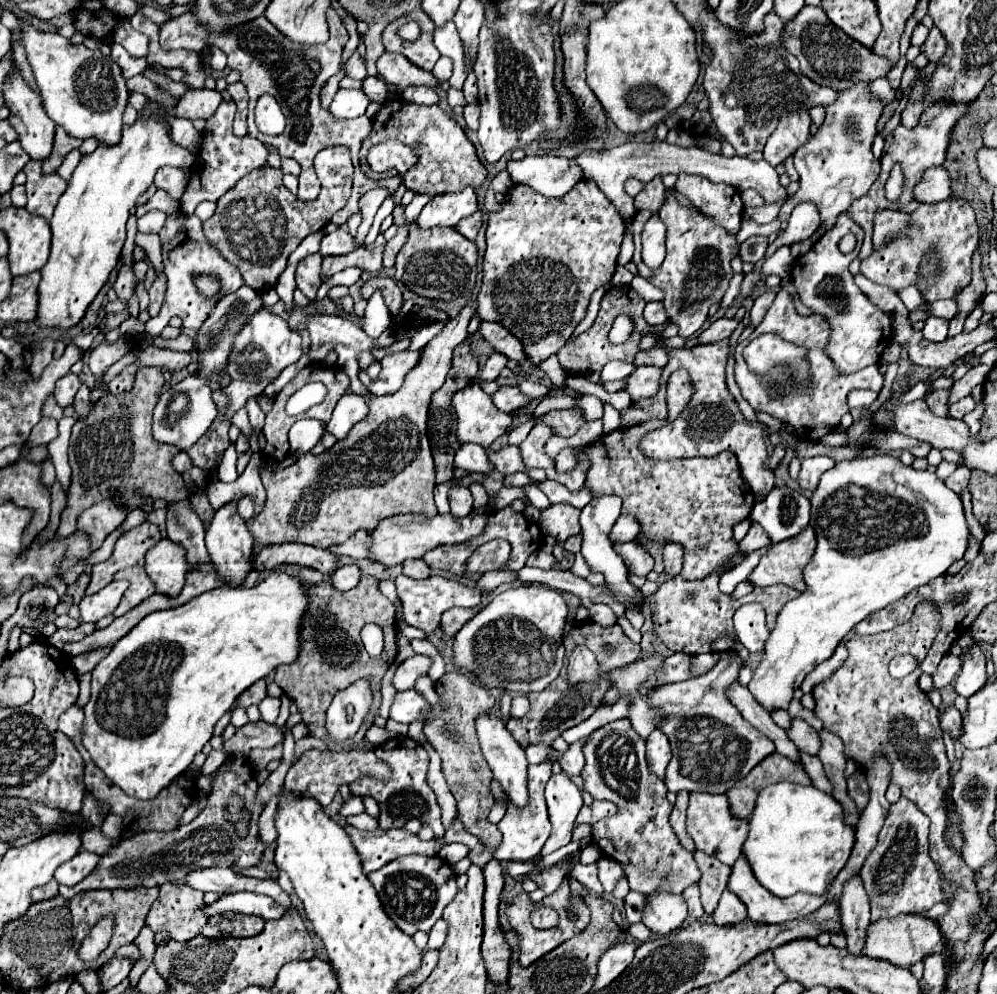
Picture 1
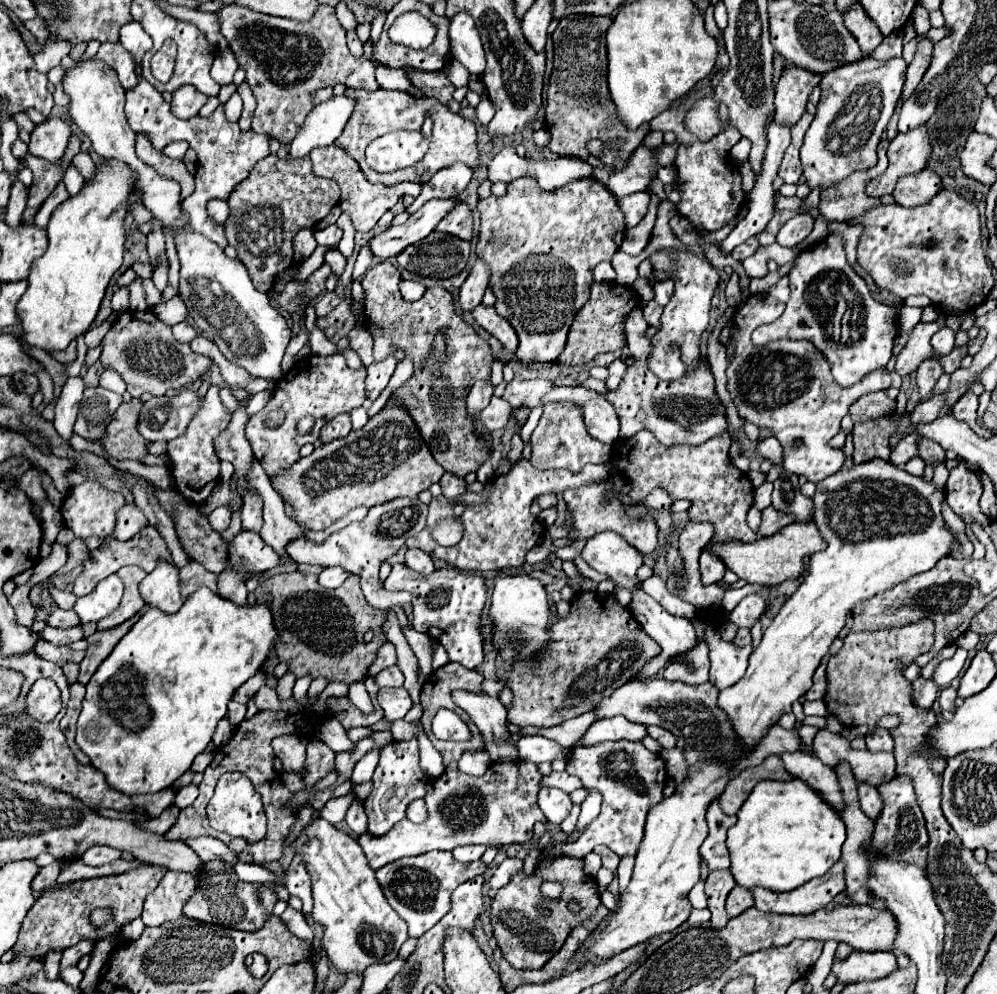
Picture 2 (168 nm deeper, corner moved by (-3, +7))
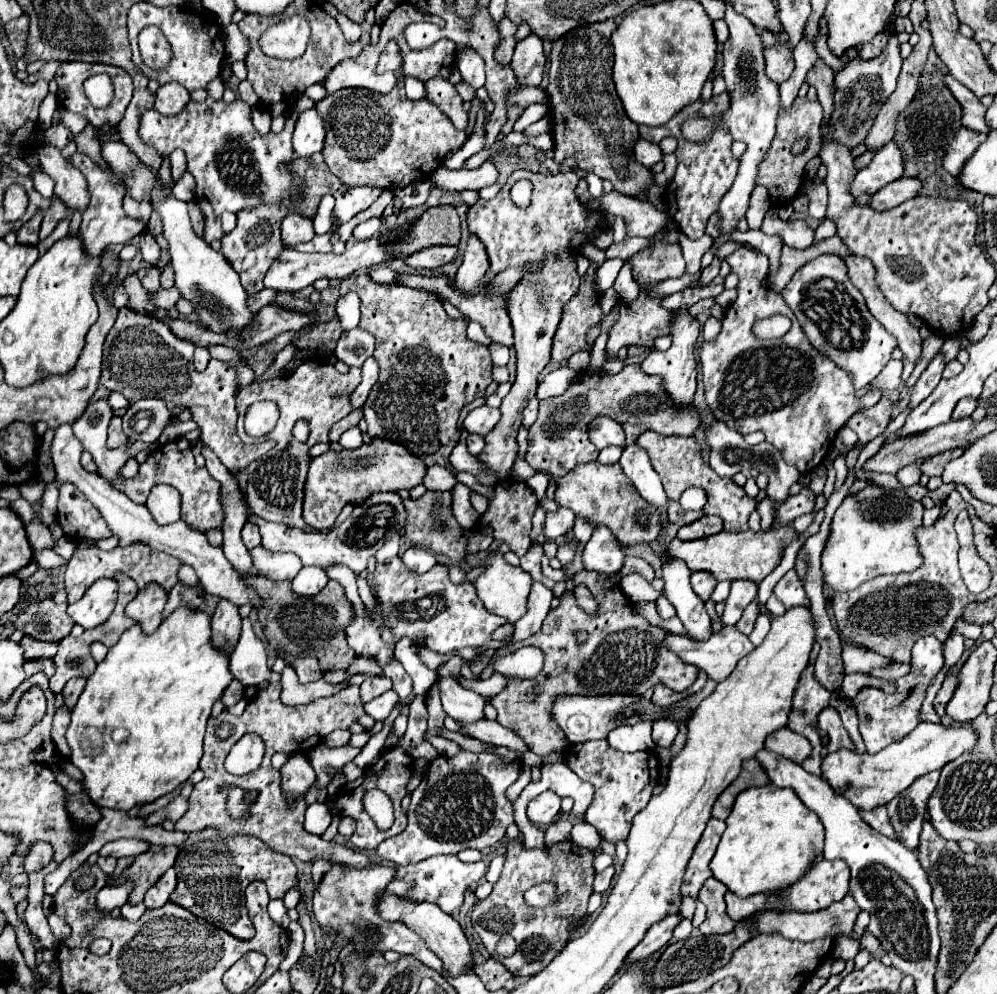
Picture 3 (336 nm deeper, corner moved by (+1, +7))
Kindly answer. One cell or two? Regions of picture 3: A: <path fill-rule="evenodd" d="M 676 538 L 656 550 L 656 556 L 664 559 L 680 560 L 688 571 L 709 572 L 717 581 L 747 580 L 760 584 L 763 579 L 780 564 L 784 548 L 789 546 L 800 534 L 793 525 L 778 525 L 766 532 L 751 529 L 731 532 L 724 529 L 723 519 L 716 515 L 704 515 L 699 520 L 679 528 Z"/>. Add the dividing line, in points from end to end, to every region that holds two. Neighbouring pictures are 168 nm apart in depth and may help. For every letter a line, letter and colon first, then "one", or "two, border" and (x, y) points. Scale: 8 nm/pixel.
A: two, border (723, 528), (717, 533), (696, 539), (684, 540), (677, 537)

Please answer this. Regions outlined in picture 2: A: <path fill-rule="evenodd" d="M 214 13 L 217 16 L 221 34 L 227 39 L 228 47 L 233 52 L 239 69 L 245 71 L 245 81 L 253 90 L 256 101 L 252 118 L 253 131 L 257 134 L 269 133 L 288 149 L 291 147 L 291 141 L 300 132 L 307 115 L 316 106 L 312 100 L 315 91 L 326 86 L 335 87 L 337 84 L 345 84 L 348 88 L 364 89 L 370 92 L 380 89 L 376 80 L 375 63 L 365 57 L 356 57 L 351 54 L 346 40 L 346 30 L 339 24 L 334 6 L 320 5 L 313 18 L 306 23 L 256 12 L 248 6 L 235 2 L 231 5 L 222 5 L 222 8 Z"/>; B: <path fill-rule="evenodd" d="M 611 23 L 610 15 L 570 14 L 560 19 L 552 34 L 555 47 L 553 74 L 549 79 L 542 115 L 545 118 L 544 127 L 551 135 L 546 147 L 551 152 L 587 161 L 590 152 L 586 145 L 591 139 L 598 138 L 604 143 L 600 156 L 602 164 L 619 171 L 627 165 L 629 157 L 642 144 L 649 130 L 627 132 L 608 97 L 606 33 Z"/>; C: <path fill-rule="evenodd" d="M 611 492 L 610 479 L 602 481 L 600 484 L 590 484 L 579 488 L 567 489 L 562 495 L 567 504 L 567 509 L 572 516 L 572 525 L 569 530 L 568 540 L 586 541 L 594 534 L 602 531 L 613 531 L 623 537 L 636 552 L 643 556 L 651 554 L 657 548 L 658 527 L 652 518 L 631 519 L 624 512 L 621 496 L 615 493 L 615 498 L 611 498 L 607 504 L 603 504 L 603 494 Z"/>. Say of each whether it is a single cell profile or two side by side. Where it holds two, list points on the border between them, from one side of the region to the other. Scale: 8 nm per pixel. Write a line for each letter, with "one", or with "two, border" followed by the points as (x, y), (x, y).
A: one
B: one
C: one

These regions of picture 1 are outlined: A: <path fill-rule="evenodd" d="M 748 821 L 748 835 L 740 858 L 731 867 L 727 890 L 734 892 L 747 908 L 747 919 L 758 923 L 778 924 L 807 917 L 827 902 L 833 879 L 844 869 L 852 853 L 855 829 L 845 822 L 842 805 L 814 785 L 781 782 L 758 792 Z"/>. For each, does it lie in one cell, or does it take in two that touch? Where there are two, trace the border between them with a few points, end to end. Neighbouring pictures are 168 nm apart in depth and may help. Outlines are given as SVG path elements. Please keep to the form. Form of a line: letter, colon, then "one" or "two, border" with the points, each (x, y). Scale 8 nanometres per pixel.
A: two, border (741, 854), (757, 881), (780, 897), (798, 891), (820, 894), (832, 880)

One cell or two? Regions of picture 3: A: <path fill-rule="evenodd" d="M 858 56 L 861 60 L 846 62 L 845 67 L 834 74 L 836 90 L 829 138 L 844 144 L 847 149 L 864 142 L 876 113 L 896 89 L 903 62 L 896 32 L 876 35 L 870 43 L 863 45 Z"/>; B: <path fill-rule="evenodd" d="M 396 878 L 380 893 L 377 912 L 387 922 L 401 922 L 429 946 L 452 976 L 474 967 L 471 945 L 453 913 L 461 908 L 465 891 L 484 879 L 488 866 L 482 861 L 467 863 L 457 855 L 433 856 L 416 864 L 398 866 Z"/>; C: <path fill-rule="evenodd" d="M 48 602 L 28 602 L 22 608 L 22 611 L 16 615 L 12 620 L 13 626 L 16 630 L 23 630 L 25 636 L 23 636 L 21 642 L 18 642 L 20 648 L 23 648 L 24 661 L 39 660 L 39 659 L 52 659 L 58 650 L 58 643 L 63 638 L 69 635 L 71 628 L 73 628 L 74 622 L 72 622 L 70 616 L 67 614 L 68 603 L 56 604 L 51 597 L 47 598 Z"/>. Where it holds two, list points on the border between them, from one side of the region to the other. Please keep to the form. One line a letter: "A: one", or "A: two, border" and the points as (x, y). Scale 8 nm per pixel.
A: two, border (889, 35), (885, 45), (875, 58), (861, 60)
B: two, border (384, 890), (418, 901), (429, 901), (452, 915)
C: two, border (25, 635), (37, 640), (55, 641), (57, 643)

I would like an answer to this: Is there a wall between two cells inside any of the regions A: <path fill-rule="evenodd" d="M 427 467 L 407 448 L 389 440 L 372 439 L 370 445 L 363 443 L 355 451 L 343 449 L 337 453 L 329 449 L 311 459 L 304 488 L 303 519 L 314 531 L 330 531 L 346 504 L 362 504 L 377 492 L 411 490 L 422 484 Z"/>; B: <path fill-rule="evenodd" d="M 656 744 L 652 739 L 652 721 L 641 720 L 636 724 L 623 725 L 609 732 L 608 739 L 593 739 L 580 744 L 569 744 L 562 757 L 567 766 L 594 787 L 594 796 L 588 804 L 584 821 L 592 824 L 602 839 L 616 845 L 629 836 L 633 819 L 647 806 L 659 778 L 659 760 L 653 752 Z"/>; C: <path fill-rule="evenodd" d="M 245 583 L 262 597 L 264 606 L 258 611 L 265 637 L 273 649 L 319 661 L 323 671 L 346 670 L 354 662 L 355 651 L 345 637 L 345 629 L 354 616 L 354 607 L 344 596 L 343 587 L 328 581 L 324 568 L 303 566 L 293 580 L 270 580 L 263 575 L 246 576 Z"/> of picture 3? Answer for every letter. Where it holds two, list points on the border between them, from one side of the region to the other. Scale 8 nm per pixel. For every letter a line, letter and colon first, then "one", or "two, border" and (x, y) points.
A: one
B: two, border (608, 739), (607, 742), (614, 749), (623, 752), (652, 751)
C: two, border (292, 580), (290, 588), (298, 595), (313, 595), (328, 581)

